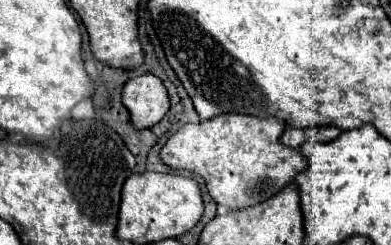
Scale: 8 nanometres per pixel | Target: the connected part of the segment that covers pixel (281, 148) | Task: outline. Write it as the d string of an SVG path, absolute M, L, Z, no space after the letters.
M219 114L211 120L197 122L197 124L183 124L161 148L161 160L171 168L187 168L205 178L207 190L211 198L225 206L225 208L243 208L247 204L259 204L261 200L267 200L269 196L277 194L283 184L289 184L295 180L295 176L307 166L307 160L301 152L285 146L279 142L281 134L285 130L283 120L269 118L257 118L249 114Z

